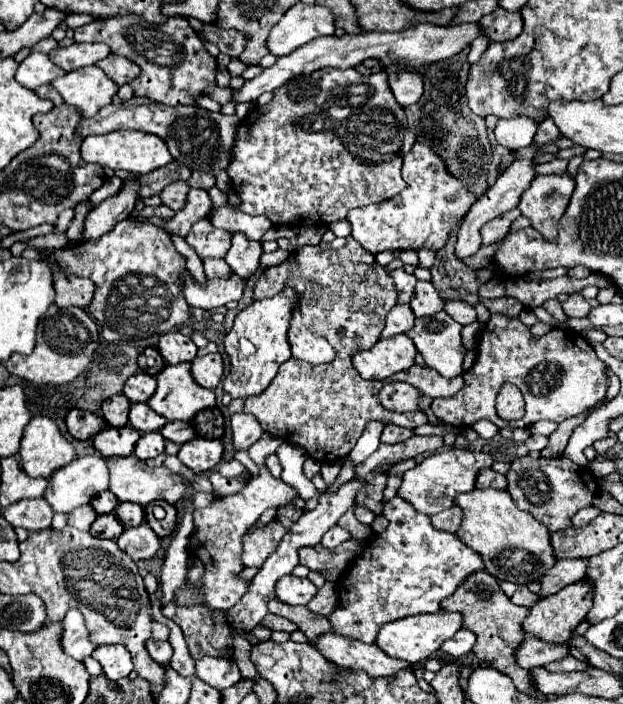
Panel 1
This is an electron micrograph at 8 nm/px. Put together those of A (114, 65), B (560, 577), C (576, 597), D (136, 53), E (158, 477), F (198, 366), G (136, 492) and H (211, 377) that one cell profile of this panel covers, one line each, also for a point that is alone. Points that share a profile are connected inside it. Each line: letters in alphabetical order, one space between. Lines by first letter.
A
B
C
D
E G
F H

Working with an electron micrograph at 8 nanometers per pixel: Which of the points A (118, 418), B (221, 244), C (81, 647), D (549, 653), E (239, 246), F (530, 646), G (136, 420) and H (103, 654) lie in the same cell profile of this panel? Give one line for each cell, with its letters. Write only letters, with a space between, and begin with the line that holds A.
A
B
C
D F
E
G
H

